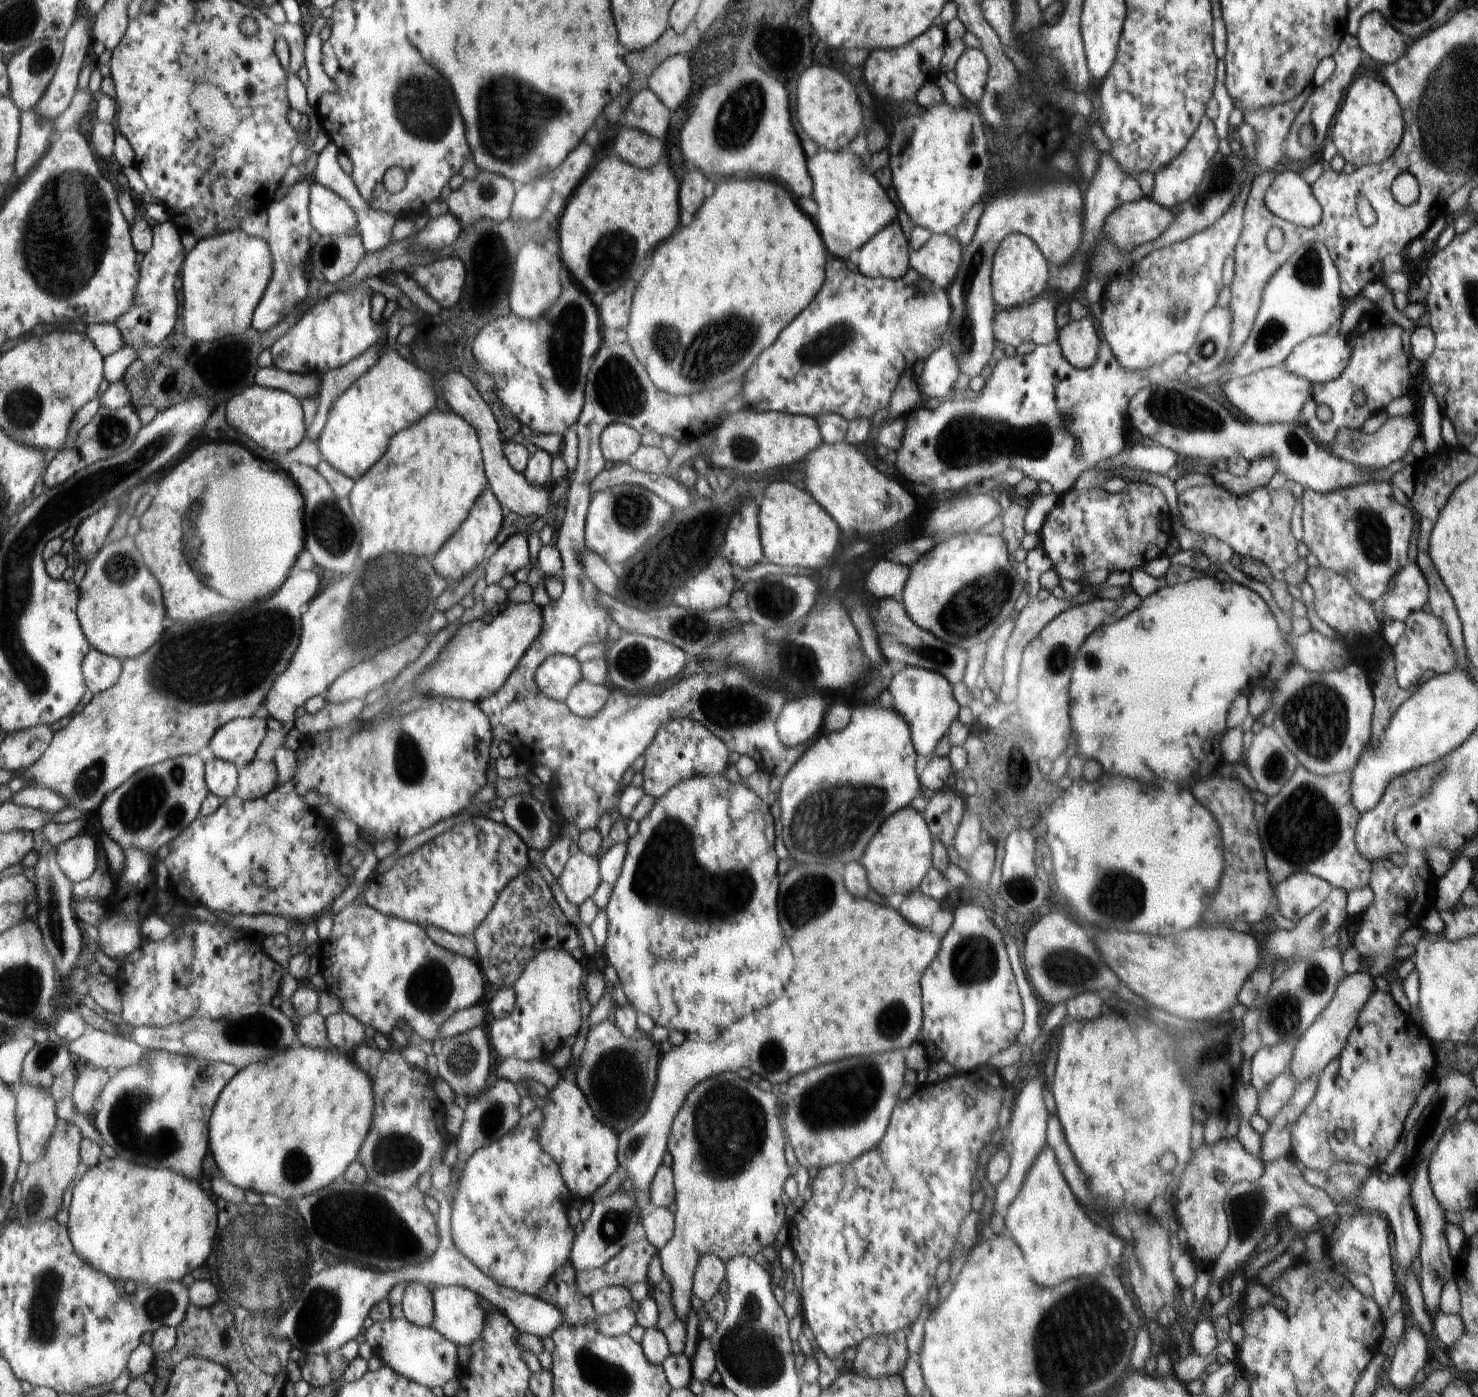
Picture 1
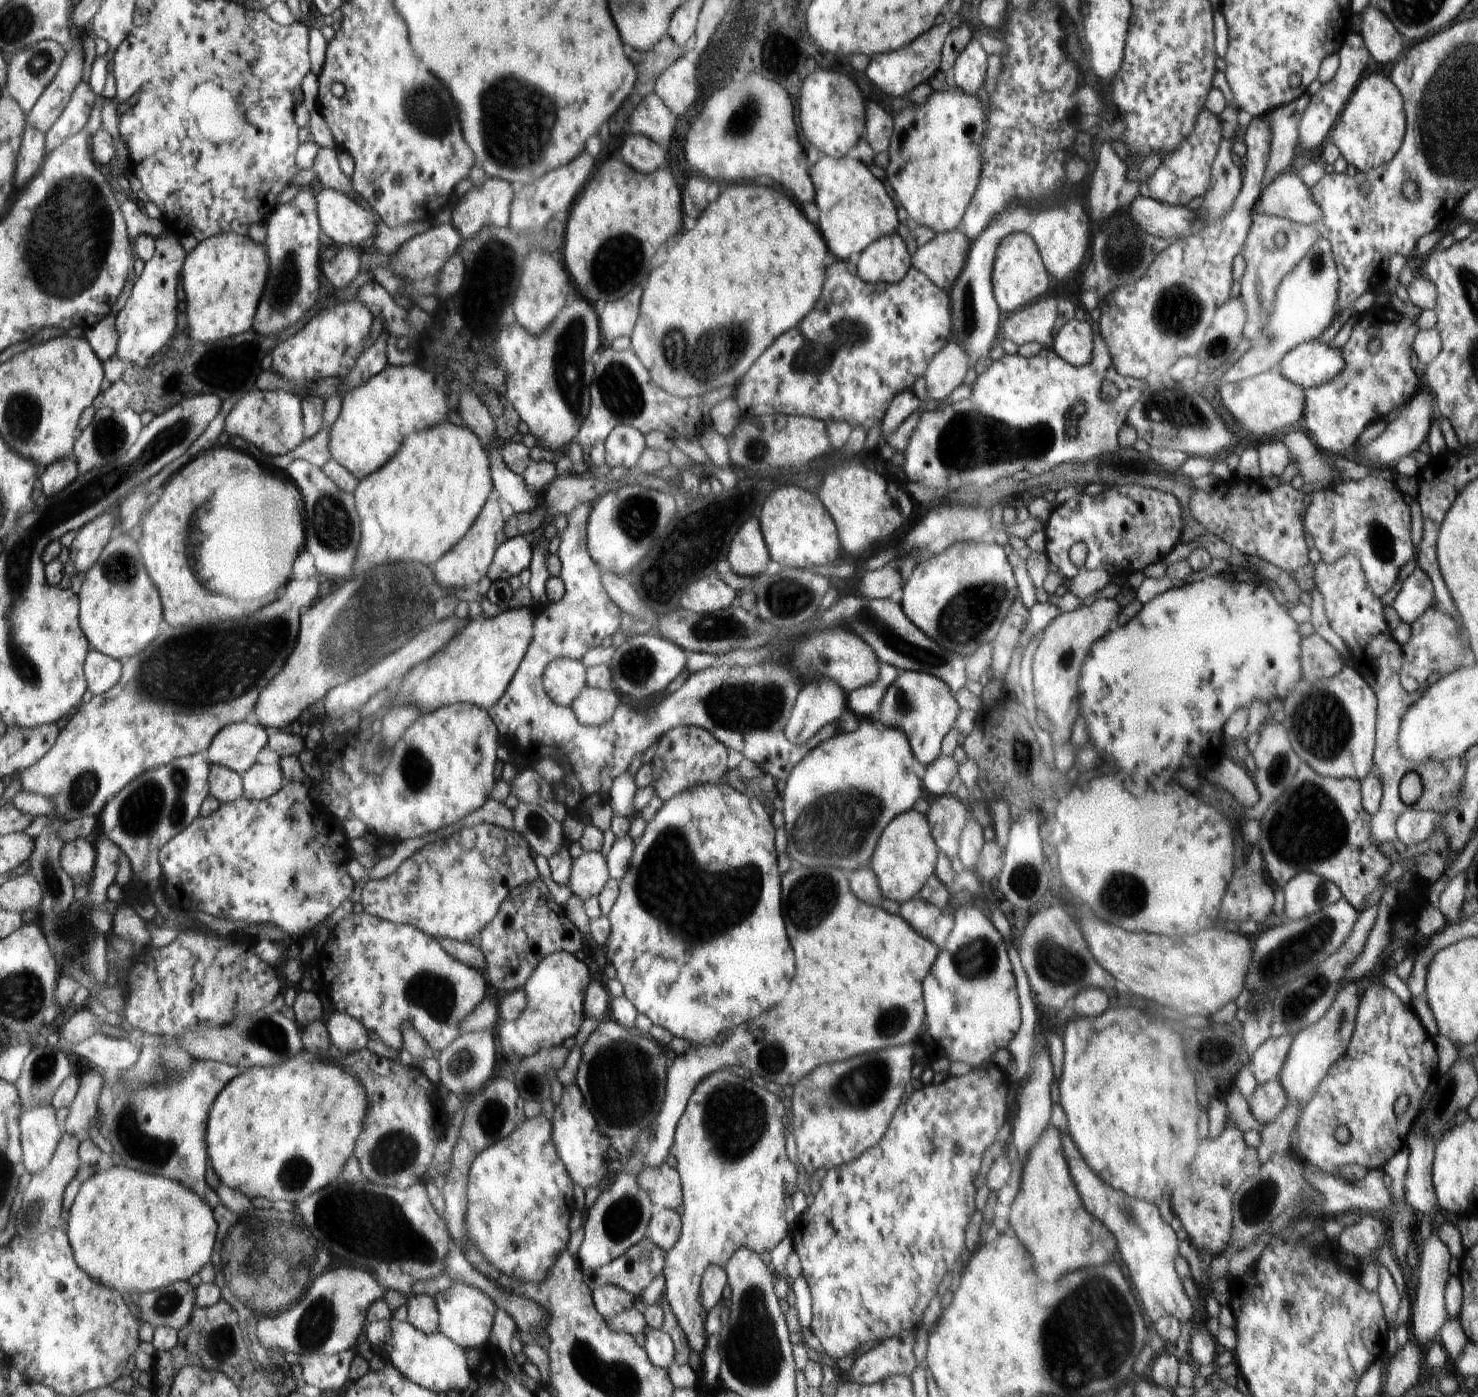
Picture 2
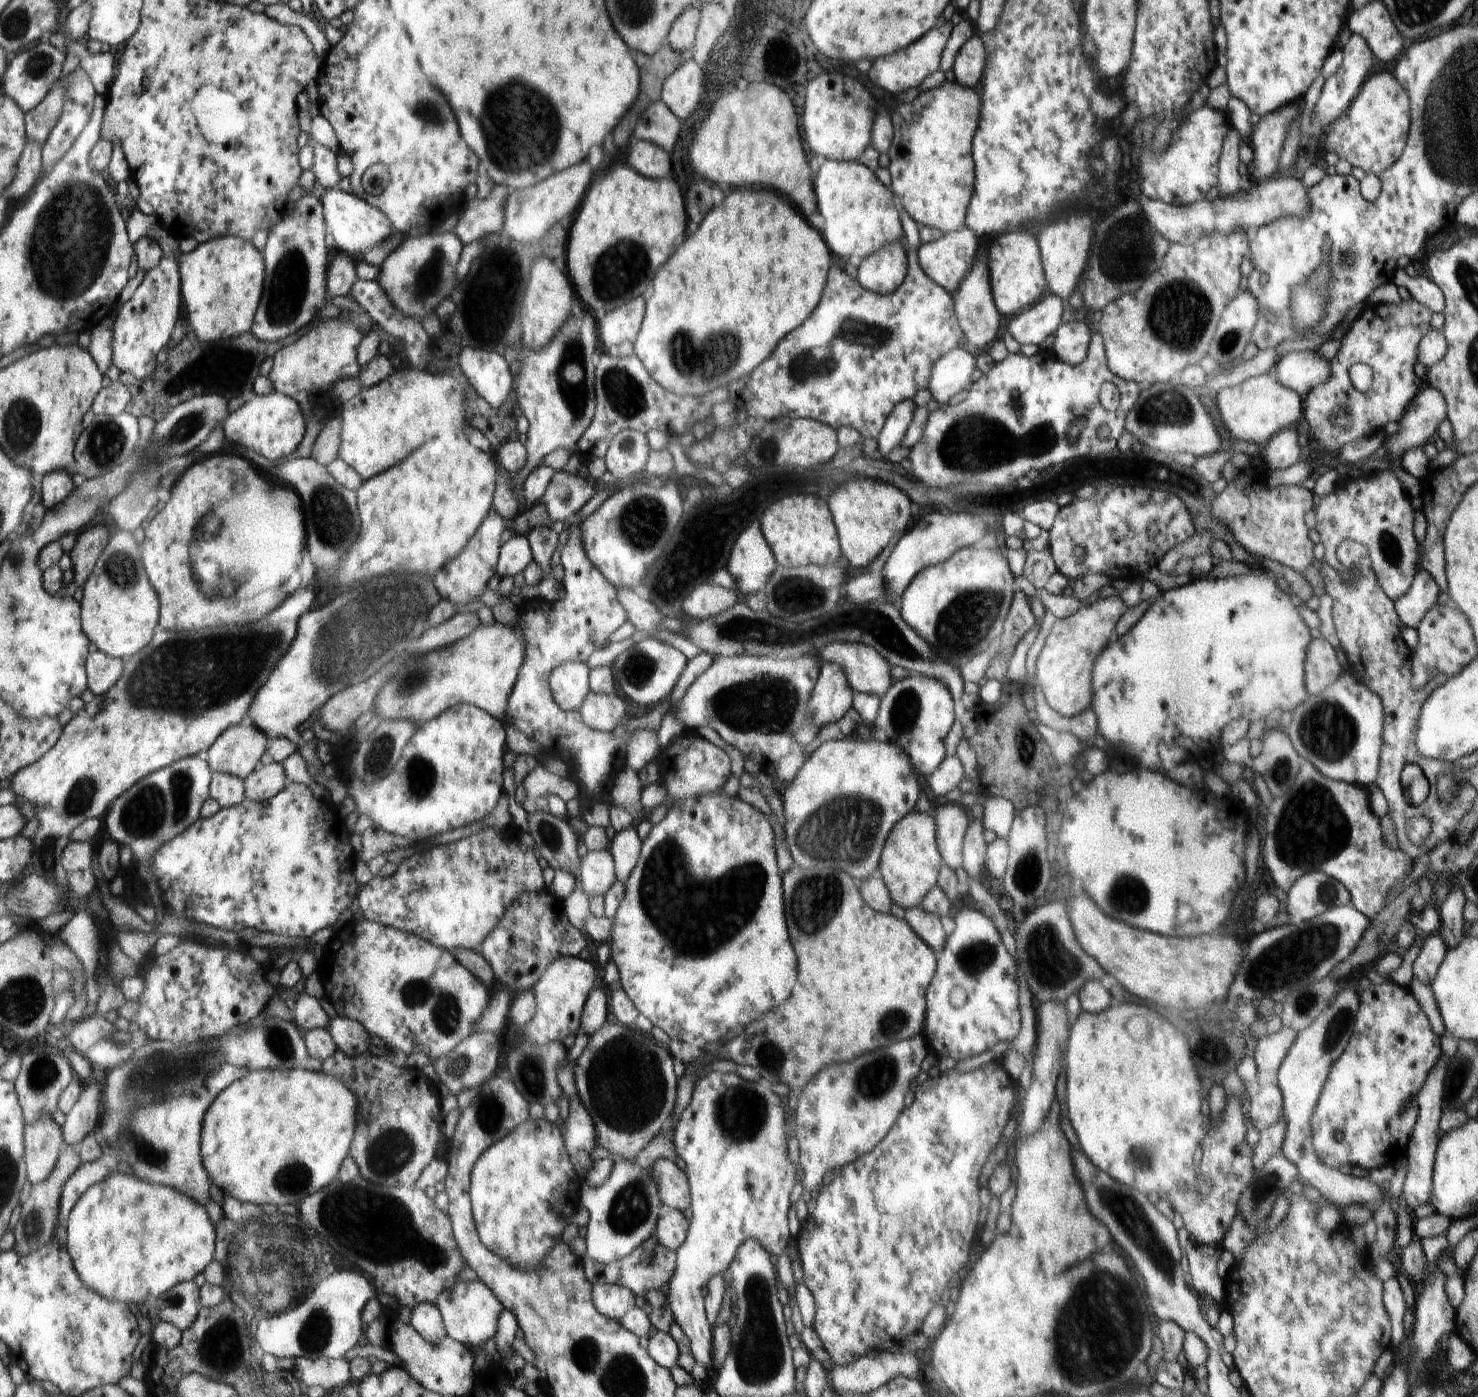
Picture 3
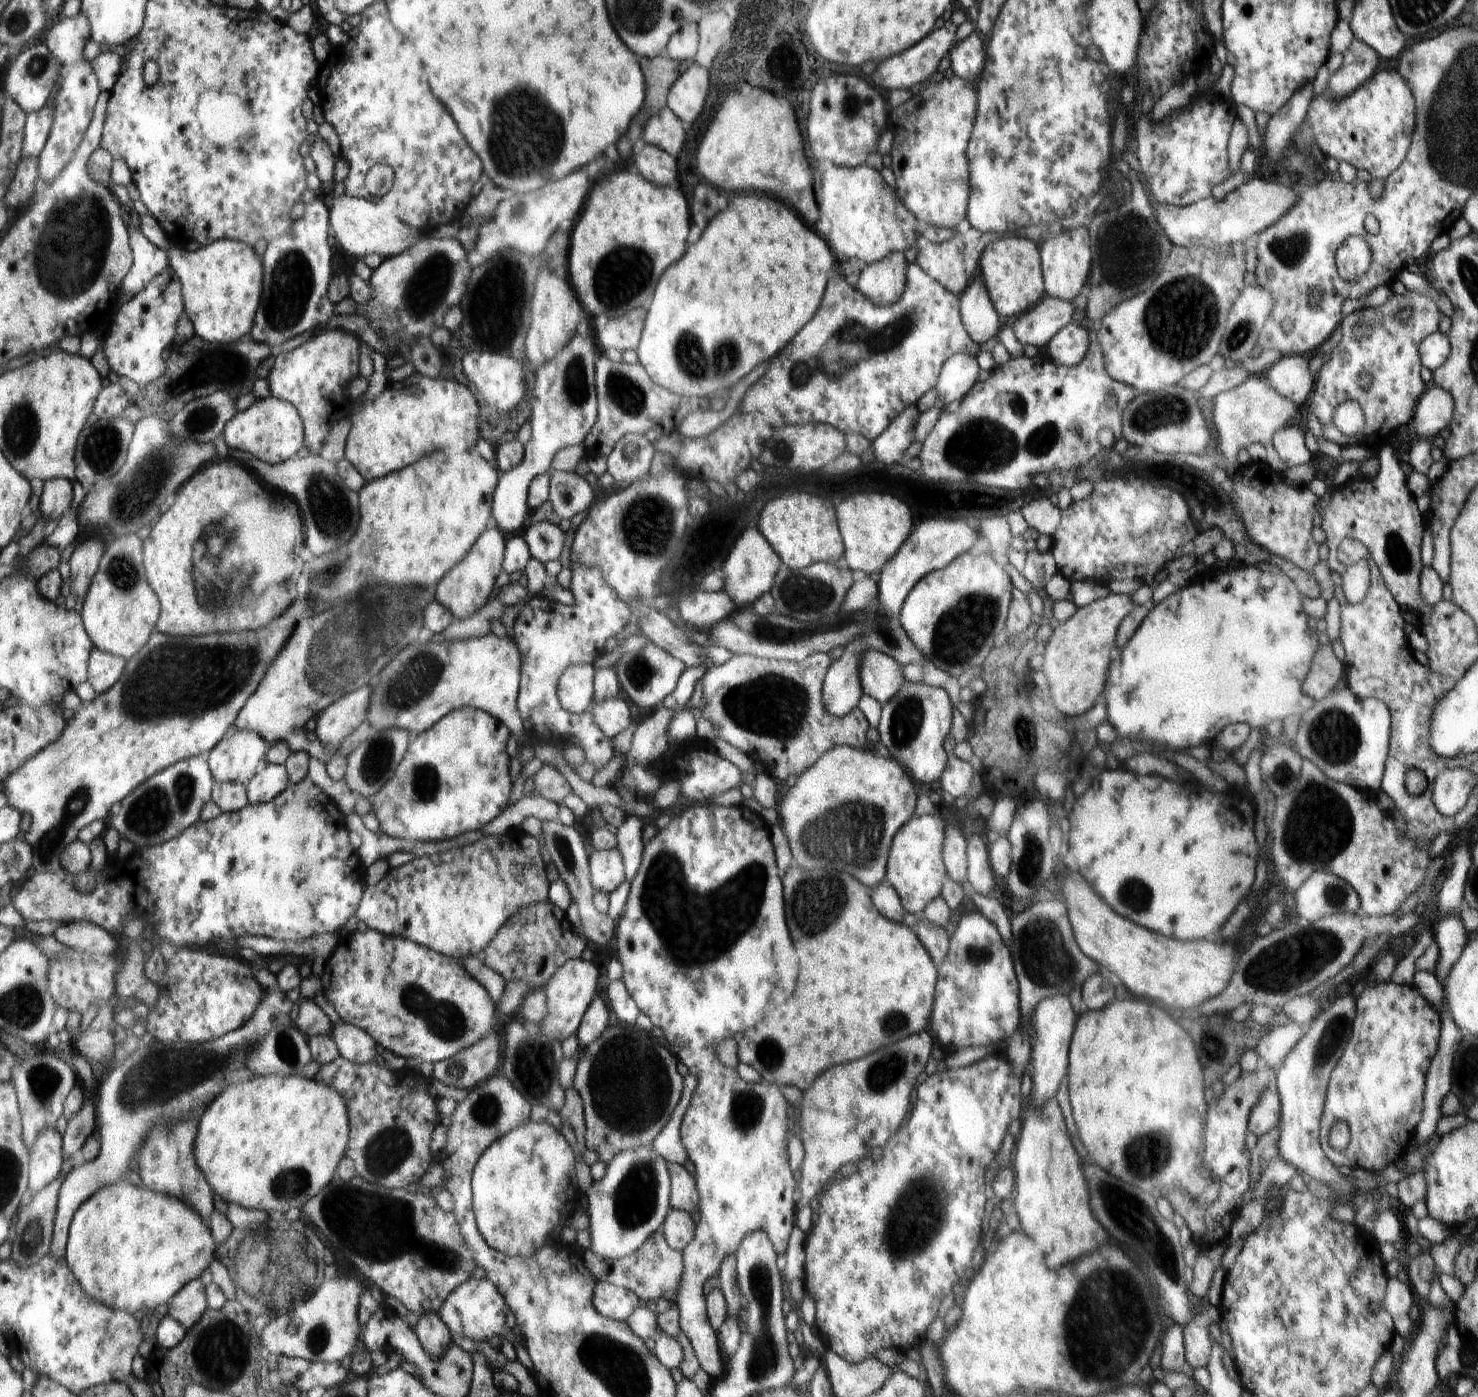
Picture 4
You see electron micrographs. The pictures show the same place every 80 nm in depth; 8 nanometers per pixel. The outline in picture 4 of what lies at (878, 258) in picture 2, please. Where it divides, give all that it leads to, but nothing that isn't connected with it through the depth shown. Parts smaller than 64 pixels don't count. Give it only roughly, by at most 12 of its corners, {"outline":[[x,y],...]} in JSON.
{"outline":[[904,253],[867,264],[856,287],[875,305],[905,291]]}

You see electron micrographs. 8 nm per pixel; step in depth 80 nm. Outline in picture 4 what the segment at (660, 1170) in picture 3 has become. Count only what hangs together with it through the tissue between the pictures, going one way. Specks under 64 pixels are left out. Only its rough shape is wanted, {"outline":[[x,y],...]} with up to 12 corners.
{"outline":[[669,1162],[671,1206],[699,1208],[695,1177],[684,1165]]}

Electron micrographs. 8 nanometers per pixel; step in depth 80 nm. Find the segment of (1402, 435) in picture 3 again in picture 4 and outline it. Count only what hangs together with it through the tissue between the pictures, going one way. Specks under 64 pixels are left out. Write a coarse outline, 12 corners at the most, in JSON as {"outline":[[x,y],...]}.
{"outline":[[1431,384],[1417,402],[1410,428],[1432,439],[1449,426],[1454,399]]}

